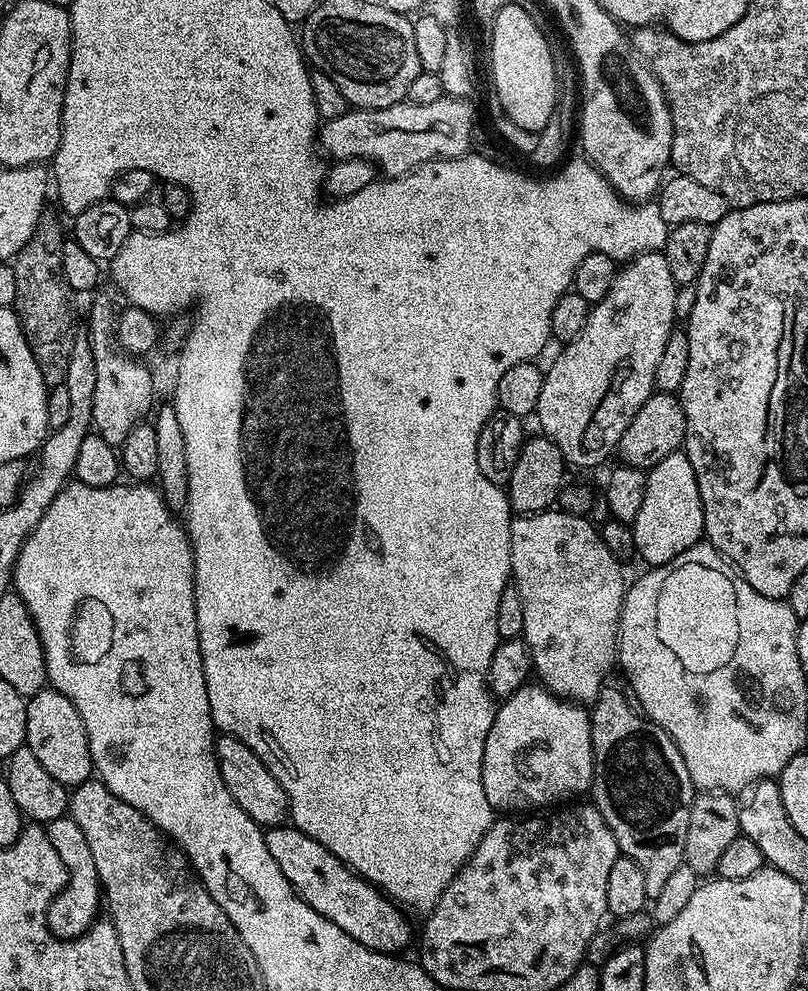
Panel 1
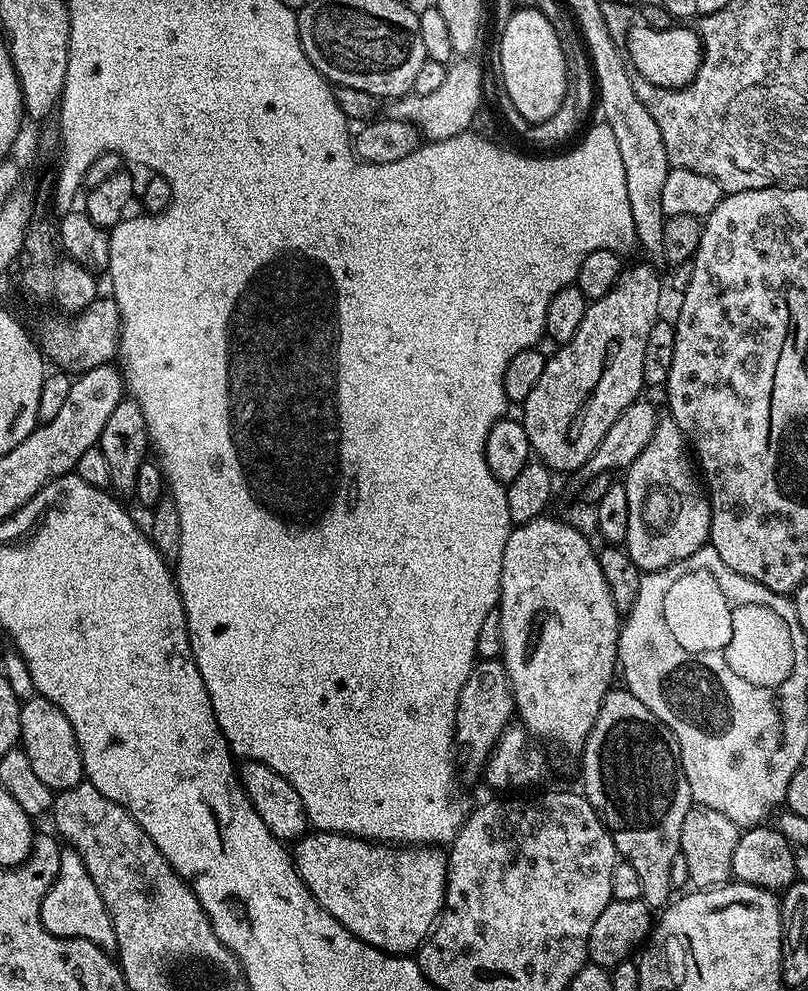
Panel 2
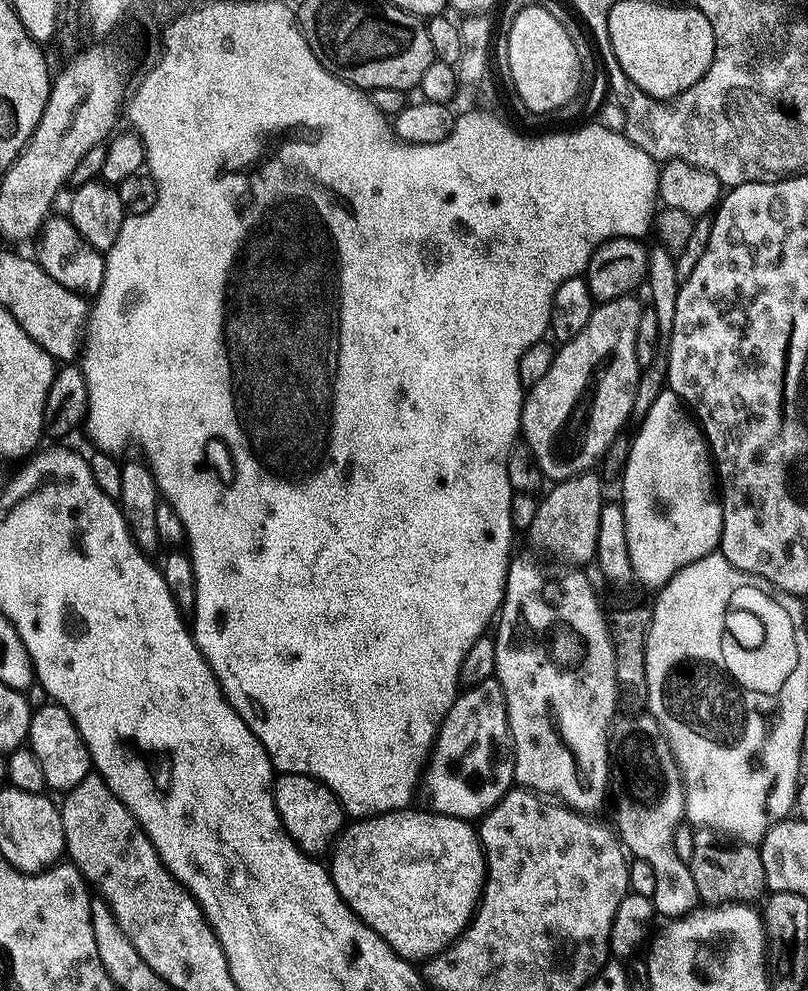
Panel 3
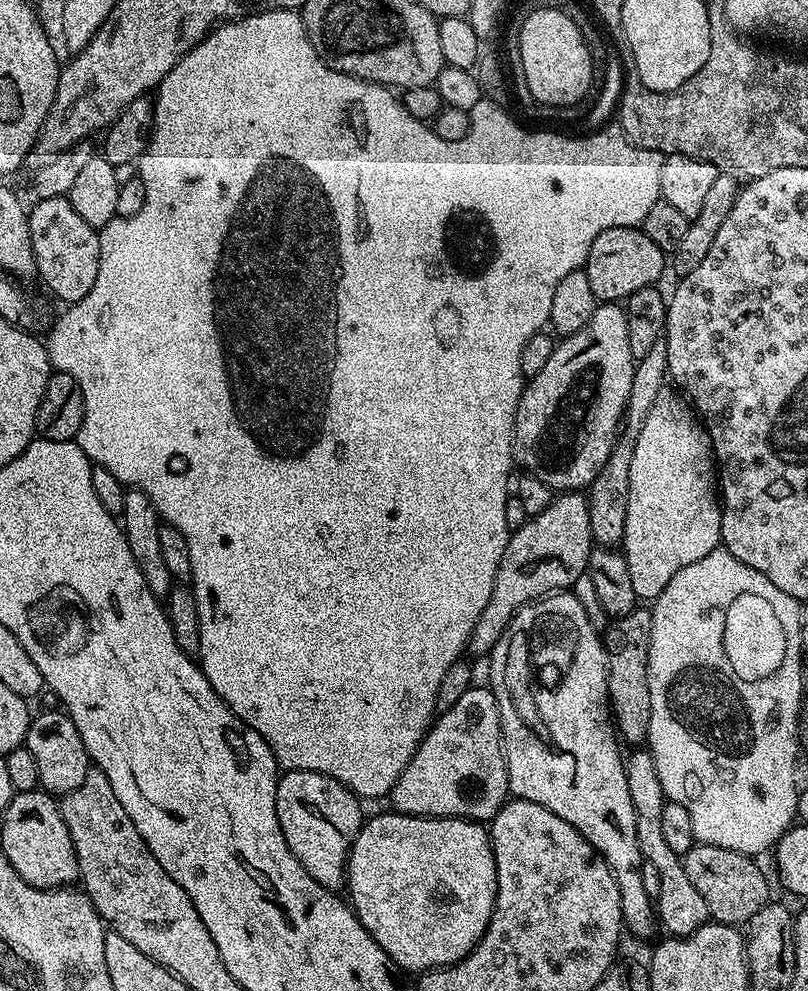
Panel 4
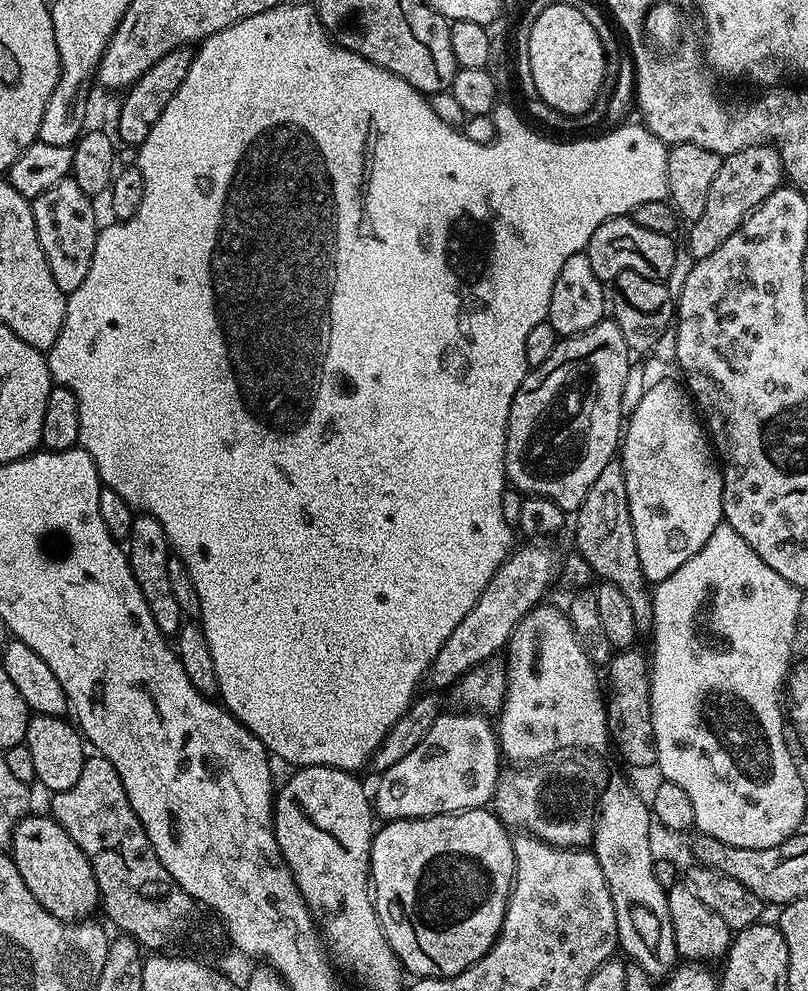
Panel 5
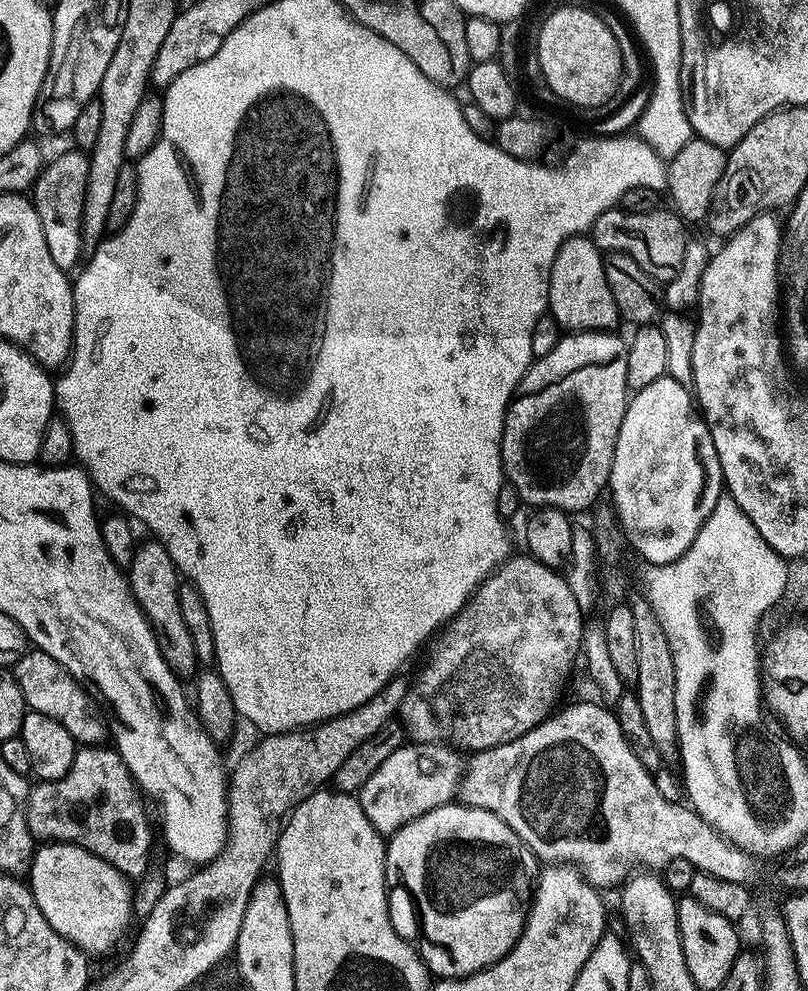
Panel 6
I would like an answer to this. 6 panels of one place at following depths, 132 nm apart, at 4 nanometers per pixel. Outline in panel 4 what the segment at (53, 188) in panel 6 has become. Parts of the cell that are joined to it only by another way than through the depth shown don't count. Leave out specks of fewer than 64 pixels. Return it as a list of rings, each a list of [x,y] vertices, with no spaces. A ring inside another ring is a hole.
[[[67,196],[37,199],[33,208],[27,209],[30,226],[30,242],[34,246],[36,276],[65,305],[77,304],[90,294],[98,279],[100,257],[100,234],[97,229],[78,215],[78,210]]]

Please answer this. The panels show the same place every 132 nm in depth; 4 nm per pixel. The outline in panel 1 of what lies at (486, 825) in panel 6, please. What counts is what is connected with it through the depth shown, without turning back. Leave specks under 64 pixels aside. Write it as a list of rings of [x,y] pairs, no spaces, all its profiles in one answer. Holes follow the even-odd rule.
[[[295,826],[269,828],[265,831],[264,841],[266,850],[270,850],[270,858],[278,862],[278,870],[282,870],[293,890],[310,906],[314,906],[318,914],[330,918],[334,926],[346,930],[350,938],[362,942],[362,946],[370,950],[389,954],[403,953],[403,948],[411,940],[413,943],[414,932],[412,936],[412,928],[396,901],[389,900],[376,885],[362,879],[347,864],[330,854],[322,842],[310,838]]]

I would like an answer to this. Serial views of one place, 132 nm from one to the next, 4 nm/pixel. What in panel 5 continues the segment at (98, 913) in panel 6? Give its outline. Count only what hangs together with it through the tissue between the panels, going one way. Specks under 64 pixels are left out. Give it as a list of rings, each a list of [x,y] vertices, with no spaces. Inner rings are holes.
[[[28,814],[20,819],[13,828],[10,855],[18,866],[18,874],[22,874],[22,882],[26,882],[26,890],[30,890],[30,894],[34,894],[34,898],[38,898],[41,906],[54,918],[84,922],[95,908],[97,911],[101,907],[98,882],[86,854],[78,850],[74,838],[70,838],[51,815]]]

